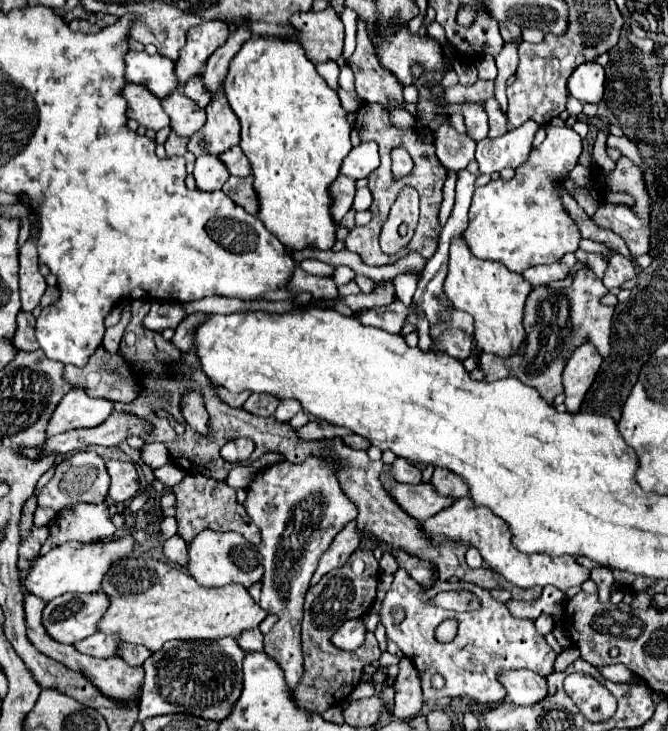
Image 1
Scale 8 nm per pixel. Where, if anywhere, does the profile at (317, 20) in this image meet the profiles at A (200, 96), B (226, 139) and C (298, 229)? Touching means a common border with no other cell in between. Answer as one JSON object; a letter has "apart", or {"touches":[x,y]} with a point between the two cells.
{"A":"apart","B":"apart","C":{"touches":[305,51]}}

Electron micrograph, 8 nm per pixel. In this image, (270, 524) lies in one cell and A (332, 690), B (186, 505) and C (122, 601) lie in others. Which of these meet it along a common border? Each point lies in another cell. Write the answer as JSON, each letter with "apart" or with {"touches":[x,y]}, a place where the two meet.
{"A":{"touches":[301,671]},"B":{"touches":[253,523]},"C":{"touches":[263,609]}}

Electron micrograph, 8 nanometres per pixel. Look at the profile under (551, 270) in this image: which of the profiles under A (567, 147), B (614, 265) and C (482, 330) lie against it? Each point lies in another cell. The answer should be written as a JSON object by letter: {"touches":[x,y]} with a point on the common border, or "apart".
{"A":{"touches":[538,264]},"B":"apart","C":{"touches":[525,280]}}

